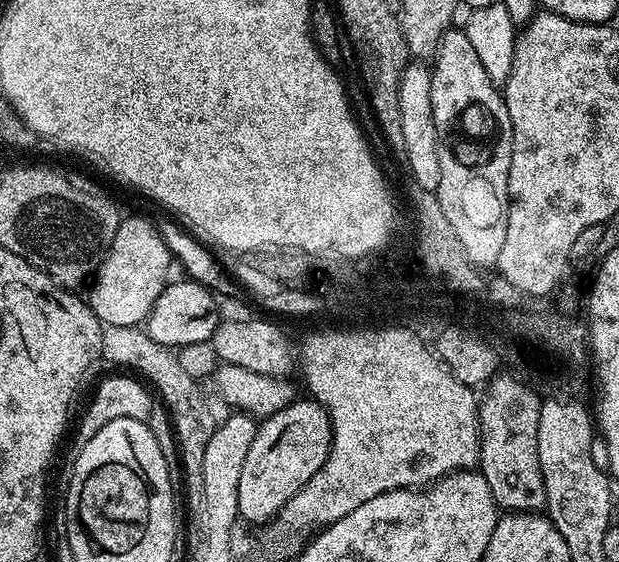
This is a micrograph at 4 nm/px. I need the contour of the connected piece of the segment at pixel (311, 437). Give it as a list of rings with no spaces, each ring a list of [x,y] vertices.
[[[293,400],[281,411],[265,417],[256,427],[256,435],[250,444],[250,452],[246,452],[246,461],[242,464],[242,472],[238,476],[238,508],[239,517],[248,522],[263,524],[269,518],[273,518],[278,511],[322,468],[324,461],[328,459],[328,453],[332,447],[332,421],[323,406],[315,400],[300,402]]]

